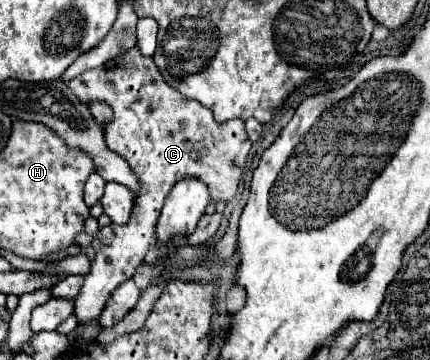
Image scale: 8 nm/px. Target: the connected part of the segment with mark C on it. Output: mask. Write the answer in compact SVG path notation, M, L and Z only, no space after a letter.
M136 47L120 53L102 67L84 71L72 79L68 87L82 103L100 101L114 111L114 119L104 131L106 145L130 163L130 169L142 183L136 193L130 221L126 225L108 225L100 231L100 249L96 251L80 295L74 301L74 315L80 323L84 323L96 319L112 291L130 279L138 265L144 263L144 257L154 243L156 221L162 211L164 197L174 183L192 175L212 187L212 201L230 201L236 195L252 143L242 119L218 125L210 109L202 107L194 99L184 99L176 89L168 87L152 57L144 57Z

